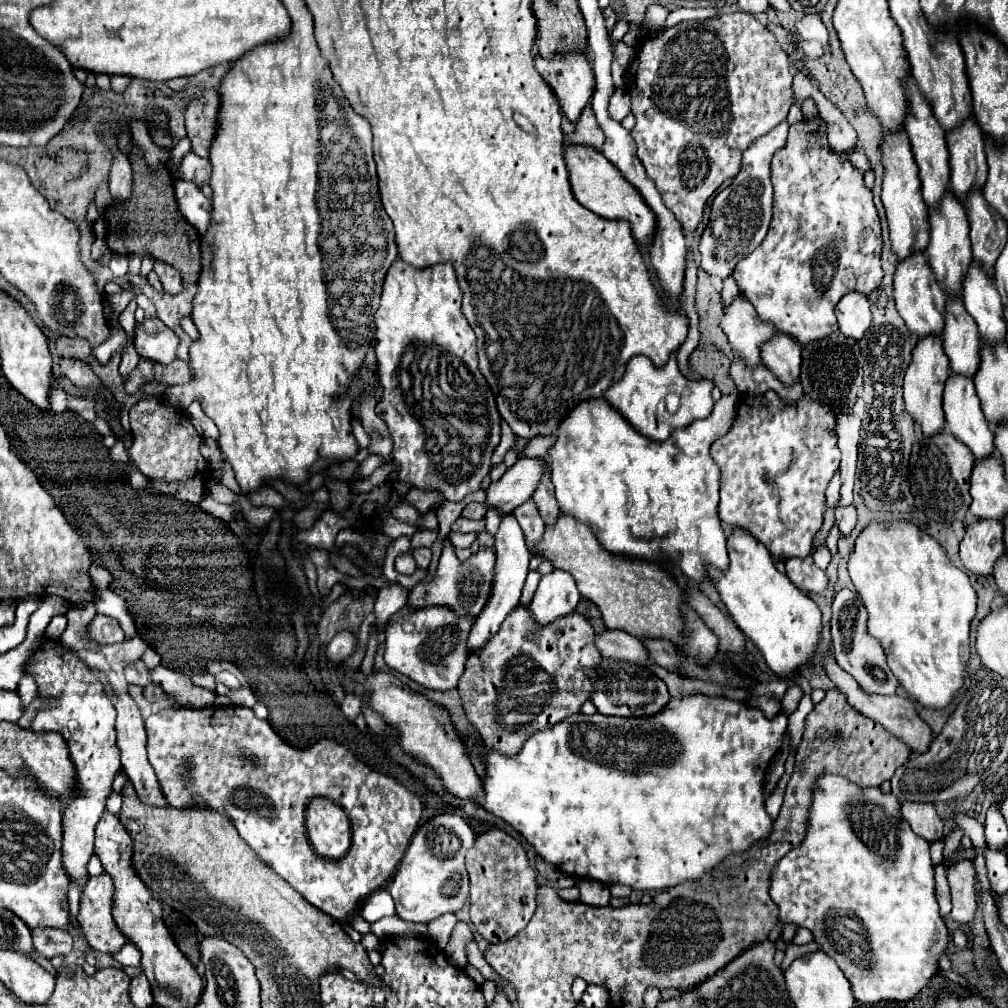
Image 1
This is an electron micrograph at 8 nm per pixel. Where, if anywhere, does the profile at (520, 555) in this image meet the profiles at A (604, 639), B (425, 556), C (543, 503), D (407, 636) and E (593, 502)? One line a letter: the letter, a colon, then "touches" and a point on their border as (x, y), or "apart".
A: apart
B: apart
C: apart
D: touches (466, 638)
E: apart

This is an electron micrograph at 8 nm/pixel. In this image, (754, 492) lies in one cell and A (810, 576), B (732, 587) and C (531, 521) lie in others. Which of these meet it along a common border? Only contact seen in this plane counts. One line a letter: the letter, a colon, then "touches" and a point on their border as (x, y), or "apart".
A: touches (798, 556)
B: touches (756, 540)
C: apart

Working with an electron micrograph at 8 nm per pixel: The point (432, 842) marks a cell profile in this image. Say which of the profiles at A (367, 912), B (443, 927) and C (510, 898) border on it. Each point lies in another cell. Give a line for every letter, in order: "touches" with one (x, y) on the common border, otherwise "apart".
A: touches (392, 899)
B: touches (440, 915)
C: touches (466, 869)

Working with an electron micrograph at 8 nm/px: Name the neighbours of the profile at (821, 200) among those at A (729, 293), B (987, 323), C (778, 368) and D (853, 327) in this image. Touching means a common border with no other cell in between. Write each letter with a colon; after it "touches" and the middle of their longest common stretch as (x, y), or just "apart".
A: touches (736, 284)
B: apart
C: touches (790, 336)
D: touches (838, 303)

